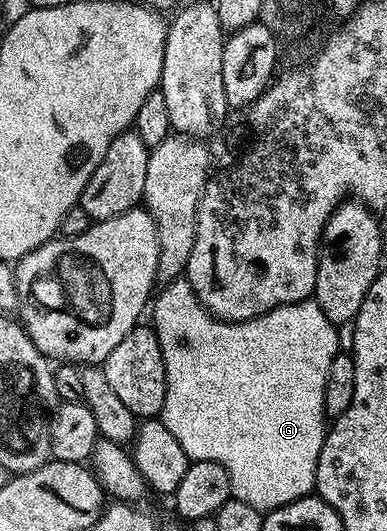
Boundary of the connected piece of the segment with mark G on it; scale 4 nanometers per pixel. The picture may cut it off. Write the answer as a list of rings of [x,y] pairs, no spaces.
[[[186,278],[169,280],[155,293],[150,304],[150,327],[158,338],[158,346],[162,350],[162,362],[166,374],[166,398],[164,399],[164,411],[162,419],[166,430],[178,438],[178,446],[186,450],[189,461],[205,460],[206,462],[218,462],[226,470],[230,478],[232,496],[242,502],[254,506],[254,510],[265,514],[275,508],[286,506],[303,496],[313,495],[316,486],[316,471],[318,470],[318,454],[322,454],[324,445],[324,433],[326,431],[326,417],[324,414],[324,395],[326,394],[326,374],[330,374],[330,362],[341,351],[340,336],[337,325],[322,314],[315,299],[309,298],[297,304],[278,306],[258,318],[250,318],[242,322],[231,324],[229,320],[219,320],[217,316],[210,315],[202,306],[202,302],[194,294],[190,282]]]

